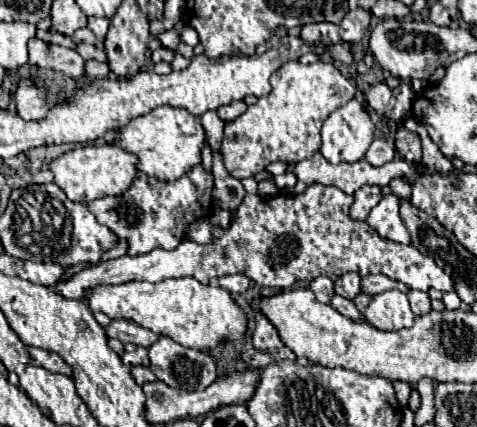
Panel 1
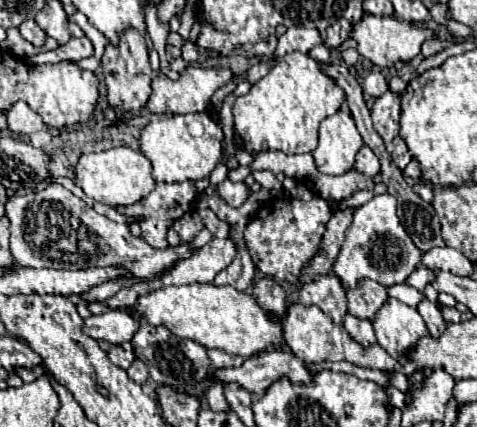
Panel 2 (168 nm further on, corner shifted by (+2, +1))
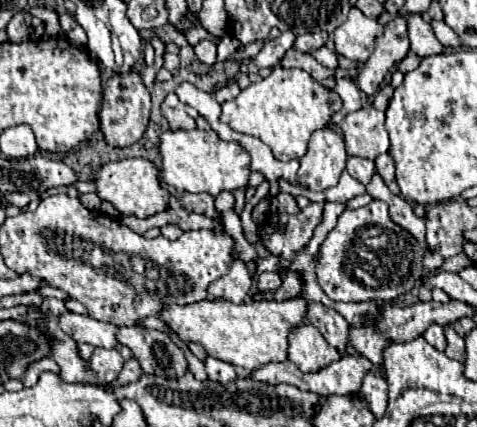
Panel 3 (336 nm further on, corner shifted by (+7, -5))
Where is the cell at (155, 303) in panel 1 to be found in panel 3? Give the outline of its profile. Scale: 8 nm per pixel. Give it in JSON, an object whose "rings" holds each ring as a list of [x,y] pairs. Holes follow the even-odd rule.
{"rings":[[[215,298],[185,306],[163,306],[159,312],[159,320],[163,320],[169,330],[175,332],[185,344],[201,344],[209,356],[229,362],[241,370],[253,372],[269,362],[283,362],[287,358],[287,334],[295,324],[305,322],[305,310],[305,298],[293,298],[285,302],[249,300],[243,304],[233,304],[225,298]]]}

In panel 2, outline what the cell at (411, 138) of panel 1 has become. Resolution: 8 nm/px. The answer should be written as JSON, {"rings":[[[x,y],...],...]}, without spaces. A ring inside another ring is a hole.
{"rings":[[[398,136],[398,138],[394,138],[394,148],[392,148],[392,152],[390,152],[390,156],[392,156],[392,160],[394,160],[394,164],[400,168],[400,170],[404,170],[406,168],[406,164],[412,160],[412,156],[410,156],[410,152],[408,152],[408,148],[406,148],[406,144],[404,144],[404,140]]]}

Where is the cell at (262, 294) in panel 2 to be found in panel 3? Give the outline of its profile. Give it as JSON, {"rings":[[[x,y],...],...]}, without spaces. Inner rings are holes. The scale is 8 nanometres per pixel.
{"rings":[[[263,272],[257,280],[257,294],[277,290],[279,286],[281,286],[281,276],[277,276],[277,272]]]}

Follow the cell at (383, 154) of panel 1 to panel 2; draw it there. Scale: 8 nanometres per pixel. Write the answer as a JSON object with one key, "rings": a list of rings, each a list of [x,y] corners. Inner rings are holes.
{"rings":[[[362,146],[356,154],[356,164],[354,168],[360,172],[360,174],[366,174],[366,176],[376,176],[380,172],[380,162],[376,158],[376,154],[368,148],[368,146]]]}

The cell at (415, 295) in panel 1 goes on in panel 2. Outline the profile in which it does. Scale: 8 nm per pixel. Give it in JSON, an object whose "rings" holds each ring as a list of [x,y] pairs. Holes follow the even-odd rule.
{"rings":[[[422,300],[422,302],[418,304],[418,312],[420,312],[420,316],[424,318],[424,322],[426,322],[426,326],[428,326],[430,334],[432,334],[434,338],[438,338],[438,336],[442,334],[442,330],[446,330],[446,322],[444,322],[442,312],[440,312],[440,308],[438,308],[436,304],[432,304],[432,302],[428,302],[428,300]]]}

